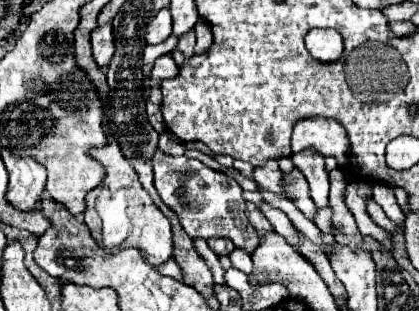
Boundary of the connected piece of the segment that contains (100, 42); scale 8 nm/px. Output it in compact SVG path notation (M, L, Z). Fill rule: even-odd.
M106 23L92 31L92 53L100 67L106 67L106 63L110 63L110 55L114 53L112 23Z

